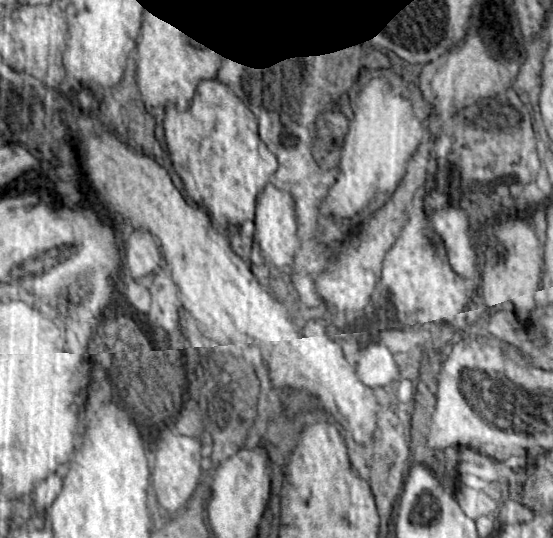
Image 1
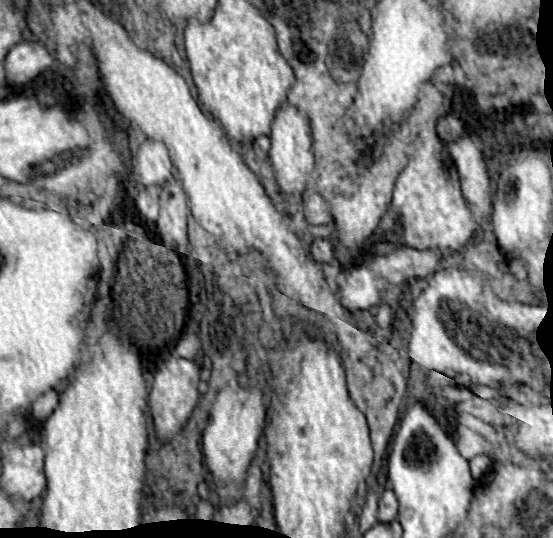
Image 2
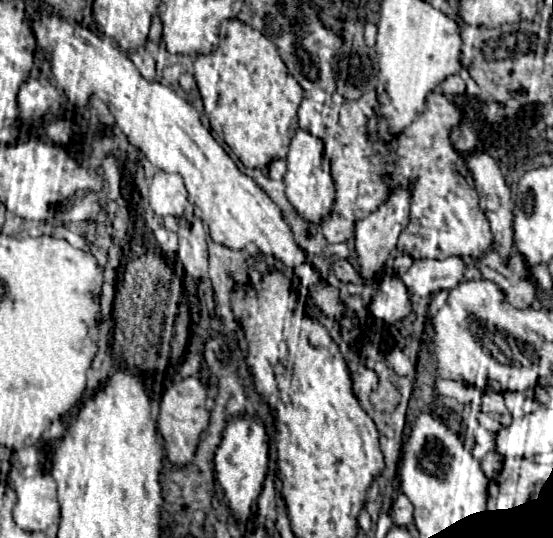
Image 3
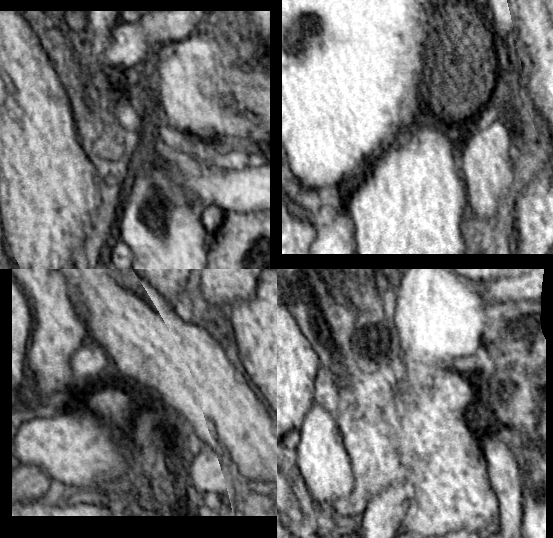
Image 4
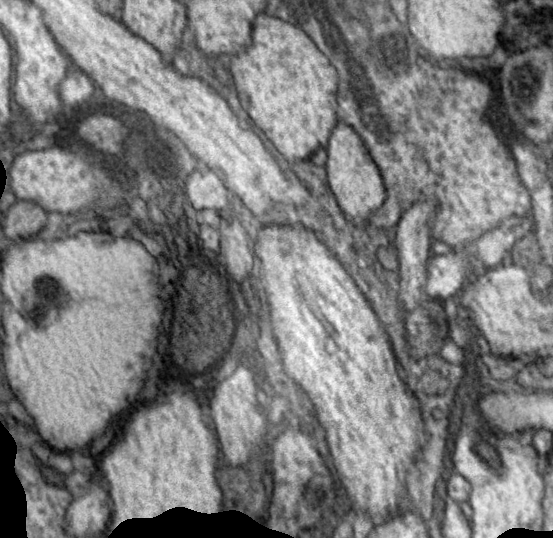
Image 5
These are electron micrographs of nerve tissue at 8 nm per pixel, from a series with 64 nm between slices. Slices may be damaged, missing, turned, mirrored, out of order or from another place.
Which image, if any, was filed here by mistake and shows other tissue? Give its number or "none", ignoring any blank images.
none

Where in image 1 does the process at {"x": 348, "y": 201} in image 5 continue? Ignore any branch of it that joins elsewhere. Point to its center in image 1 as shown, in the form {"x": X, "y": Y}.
{"x": 275, "y": 223}

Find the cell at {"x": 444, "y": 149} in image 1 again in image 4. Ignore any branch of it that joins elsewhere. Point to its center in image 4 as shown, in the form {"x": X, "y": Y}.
{"x": 463, "y": 364}

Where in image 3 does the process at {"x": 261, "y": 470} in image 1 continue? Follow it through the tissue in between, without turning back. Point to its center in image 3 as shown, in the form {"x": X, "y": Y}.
{"x": 241, "y": 464}

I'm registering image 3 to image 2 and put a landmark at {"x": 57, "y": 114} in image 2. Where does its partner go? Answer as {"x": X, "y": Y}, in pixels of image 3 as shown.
{"x": 70, "y": 150}

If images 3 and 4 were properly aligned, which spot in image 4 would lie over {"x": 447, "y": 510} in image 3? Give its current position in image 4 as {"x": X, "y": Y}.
{"x": 166, "y": 261}

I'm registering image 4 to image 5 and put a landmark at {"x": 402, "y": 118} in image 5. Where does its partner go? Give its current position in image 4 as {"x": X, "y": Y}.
{"x": 378, "y": 409}

